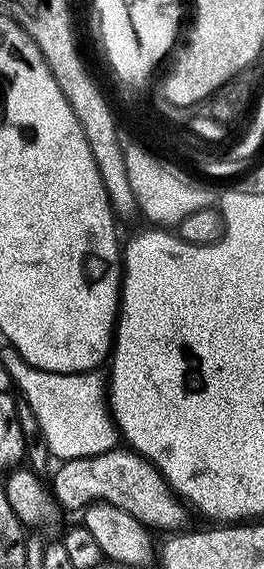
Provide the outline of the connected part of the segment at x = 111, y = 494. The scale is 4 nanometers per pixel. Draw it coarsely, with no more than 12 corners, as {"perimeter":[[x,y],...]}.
{"perimeter":[[127,447],[62,462],[53,497],[104,501],[152,530],[189,509],[159,469]]}

